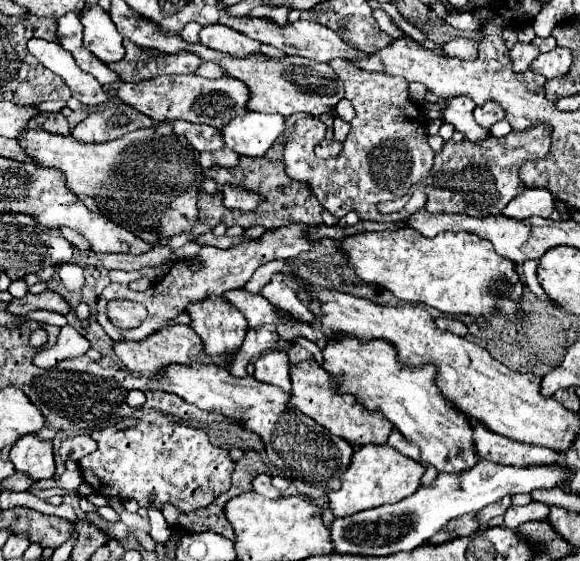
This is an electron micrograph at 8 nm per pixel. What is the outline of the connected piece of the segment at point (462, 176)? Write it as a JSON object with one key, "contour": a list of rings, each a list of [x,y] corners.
{"contour":[[[533,125],[533,129],[511,131],[509,135],[497,139],[487,137],[483,141],[445,141],[441,153],[435,155],[433,171],[423,187],[427,193],[425,209],[429,213],[463,213],[471,217],[499,215],[501,209],[521,195],[527,187],[519,179],[519,167],[525,161],[535,161],[547,155],[551,147],[549,125]]]}

